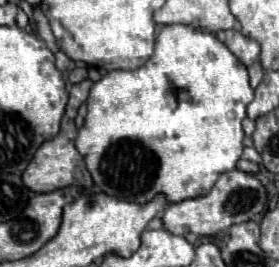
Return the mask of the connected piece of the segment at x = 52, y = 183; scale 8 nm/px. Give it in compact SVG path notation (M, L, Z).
M88 78L82 80L80 84L74 84L74 86L72 86L59 134L38 148L38 152L34 154L34 158L30 160L28 168L26 168L24 174L22 174L22 182L24 182L24 186L26 186L28 190L32 190L32 192L52 192L52 190L66 188L66 186L72 186L72 184L84 184L84 182L90 184L90 174L86 172L84 160L82 160L82 156L76 152L74 145L74 140L77 136L77 128L74 127L74 116L76 116L78 106L88 98L90 86L92 86L92 82L90 82Z

